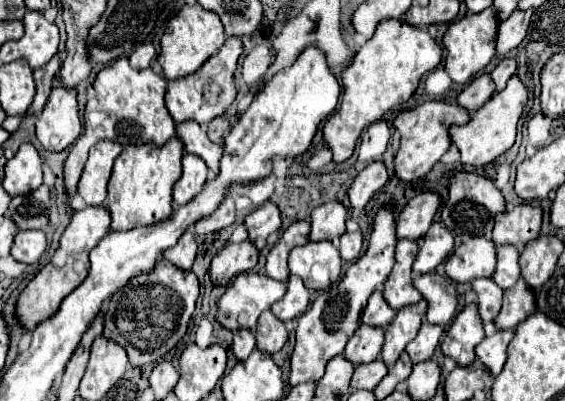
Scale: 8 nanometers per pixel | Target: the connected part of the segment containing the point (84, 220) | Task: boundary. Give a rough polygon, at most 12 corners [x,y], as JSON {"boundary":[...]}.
{"boundary":[[105,206],[73,214],[51,262],[27,284],[27,330],[87,278],[89,252],[109,232]]}

